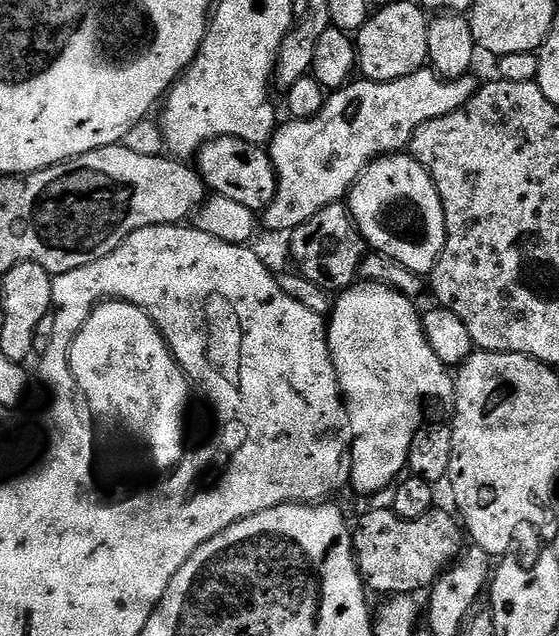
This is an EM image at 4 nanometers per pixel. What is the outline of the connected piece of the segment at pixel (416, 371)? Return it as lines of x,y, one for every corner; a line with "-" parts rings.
358,281
353,287
346,288
333,300
332,310
328,316
326,340
330,346
330,356
334,362
334,368
338,374
338,389
345,400
348,427
351,432
354,430
354,443
352,439
348,447
348,483
362,495
374,495
377,491
384,490
386,486
389,488
407,470
408,449
412,445
412,437
416,437
418,430
427,422
426,411
432,410
434,403
450,405
454,402
455,376
452,374
451,368
443,365
440,357
436,357
436,353
432,353
432,345
428,345
428,337
422,328
422,315
414,306
416,306
415,300
409,299
404,293
396,293
396,289
388,289
383,283

